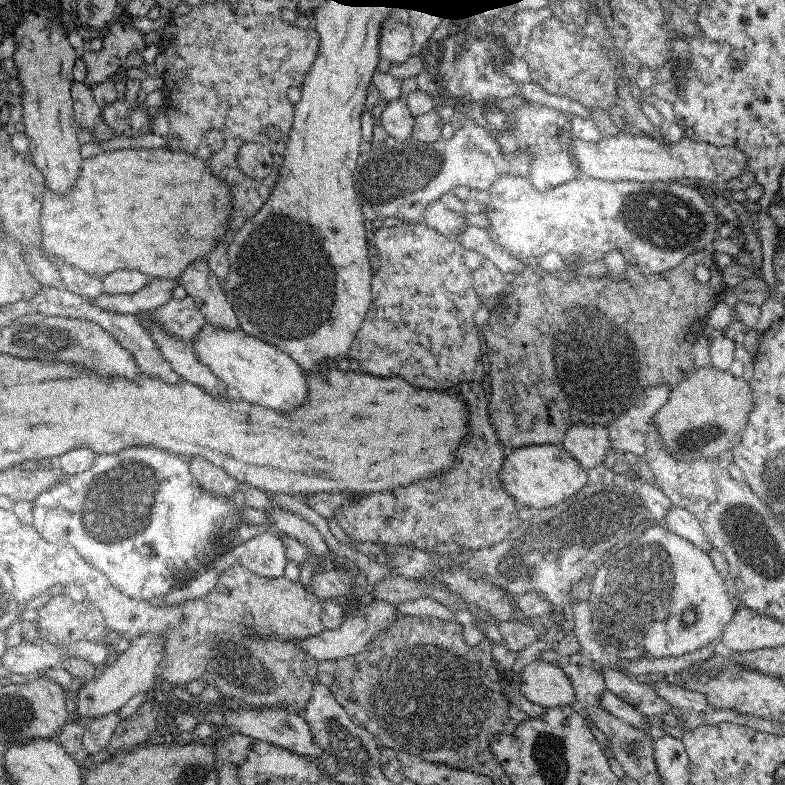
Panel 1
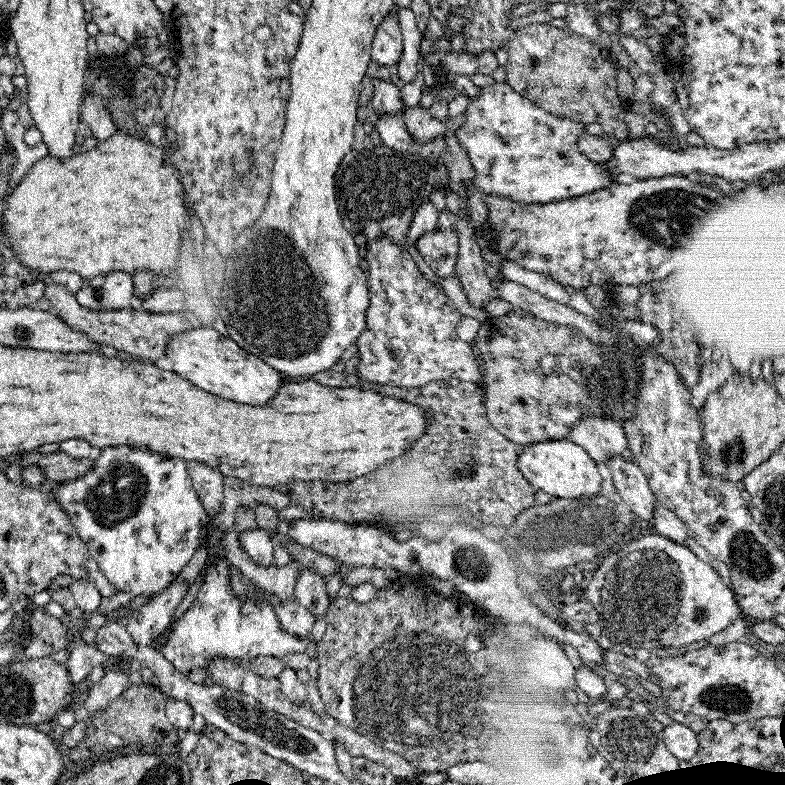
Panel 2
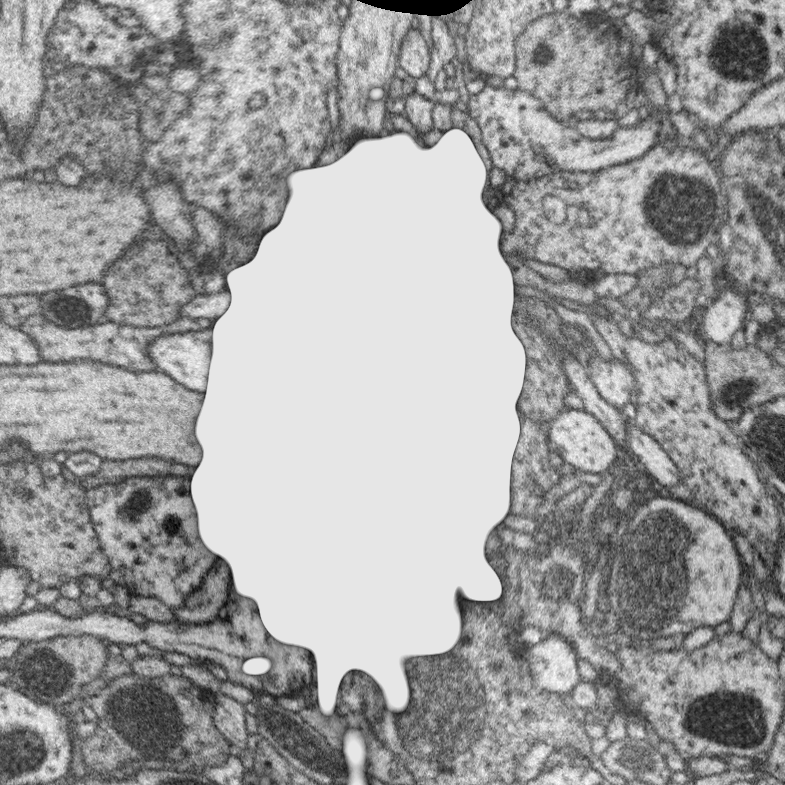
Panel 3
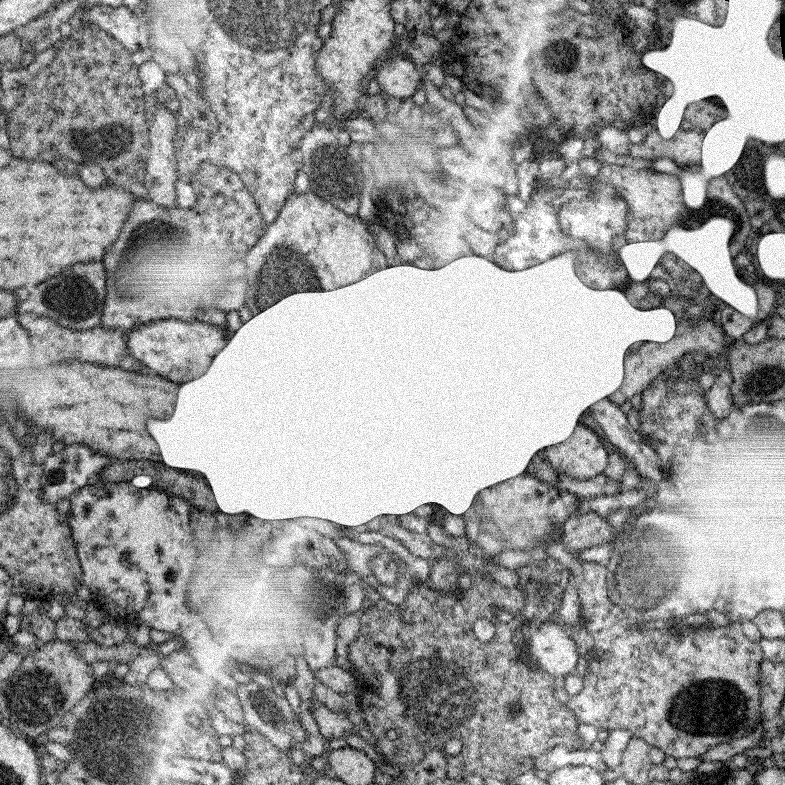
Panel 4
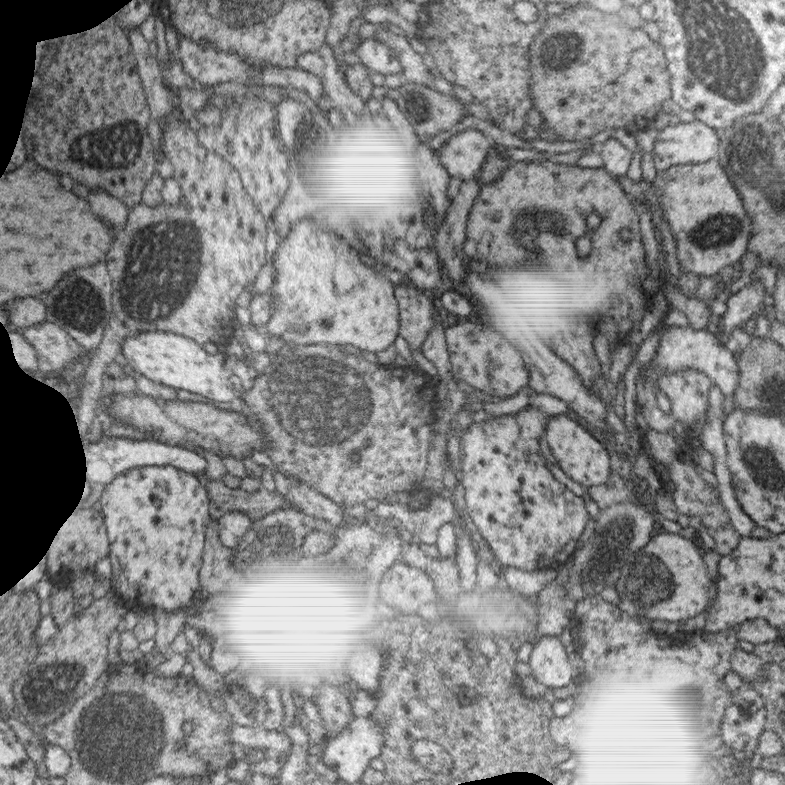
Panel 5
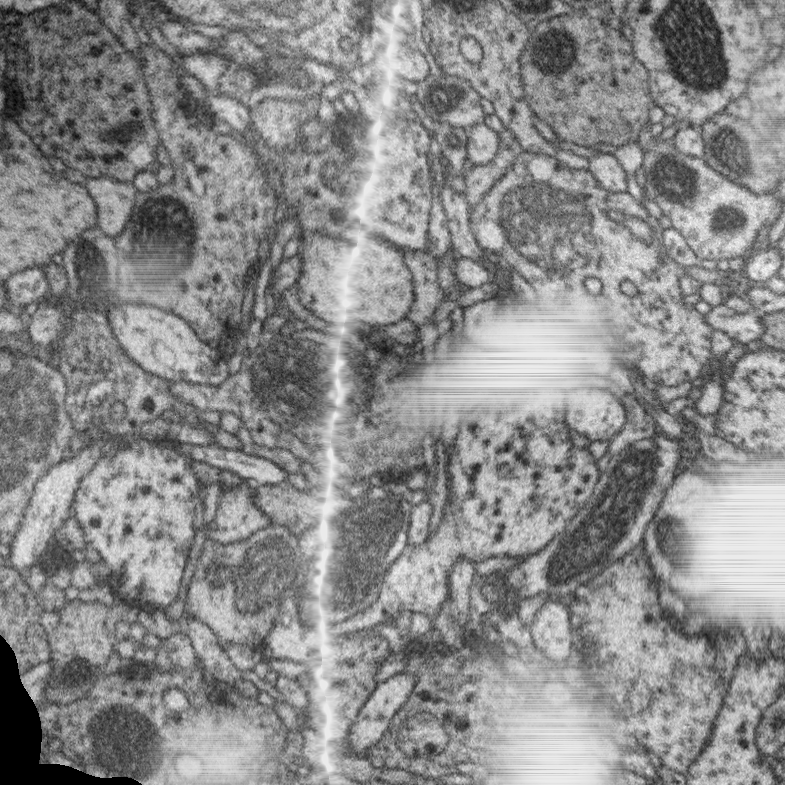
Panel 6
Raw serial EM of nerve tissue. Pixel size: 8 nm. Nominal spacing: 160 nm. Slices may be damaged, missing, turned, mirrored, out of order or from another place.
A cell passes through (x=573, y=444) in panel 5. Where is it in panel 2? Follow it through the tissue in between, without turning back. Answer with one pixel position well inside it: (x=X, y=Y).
(x=564, y=469)

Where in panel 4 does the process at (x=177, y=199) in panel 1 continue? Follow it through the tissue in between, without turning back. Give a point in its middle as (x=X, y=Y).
(x=13, y=228)

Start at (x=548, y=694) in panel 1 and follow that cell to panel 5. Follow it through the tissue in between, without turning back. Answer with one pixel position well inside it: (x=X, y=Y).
(x=550, y=661)

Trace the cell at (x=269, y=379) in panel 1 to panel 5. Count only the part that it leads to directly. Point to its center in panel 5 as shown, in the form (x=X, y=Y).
(x=174, y=361)

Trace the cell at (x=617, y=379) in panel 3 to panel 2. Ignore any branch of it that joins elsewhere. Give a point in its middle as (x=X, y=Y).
(x=599, y=438)

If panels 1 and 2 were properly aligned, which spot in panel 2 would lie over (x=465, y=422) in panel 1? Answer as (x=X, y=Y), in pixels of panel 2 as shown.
(x=463, y=418)

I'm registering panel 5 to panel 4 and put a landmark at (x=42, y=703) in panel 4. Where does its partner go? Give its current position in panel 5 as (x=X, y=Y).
(x=47, y=704)

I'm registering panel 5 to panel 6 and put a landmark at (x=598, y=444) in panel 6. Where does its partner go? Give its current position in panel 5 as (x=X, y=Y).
(x=593, y=485)

